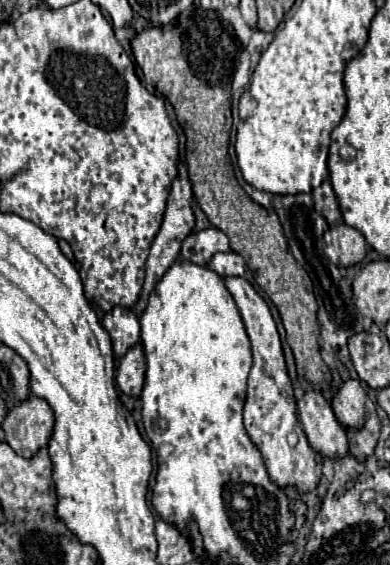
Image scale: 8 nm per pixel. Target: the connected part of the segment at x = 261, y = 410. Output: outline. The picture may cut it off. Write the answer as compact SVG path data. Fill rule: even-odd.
M224 278L228 292L234 296L238 310L242 314L248 338L252 342L252 370L248 374L248 394L244 404L244 428L252 440L252 444L260 450L264 466L268 470L270 480L278 488L294 486L300 494L312 492L322 478L322 458L314 452L301 428L297 416L297 404L293 386L282 350L280 336L276 332L276 324L272 320L270 308L264 298L252 288L252 284L244 278ZM288 434L298 436L296 448L290 448Z

